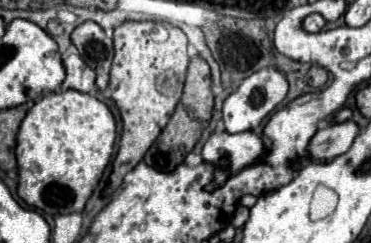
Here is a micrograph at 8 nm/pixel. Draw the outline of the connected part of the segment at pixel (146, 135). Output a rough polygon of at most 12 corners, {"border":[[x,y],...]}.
{"border":[[166,23],[114,29],[108,89],[122,117],[102,191],[116,193],[180,101],[188,41]]}

